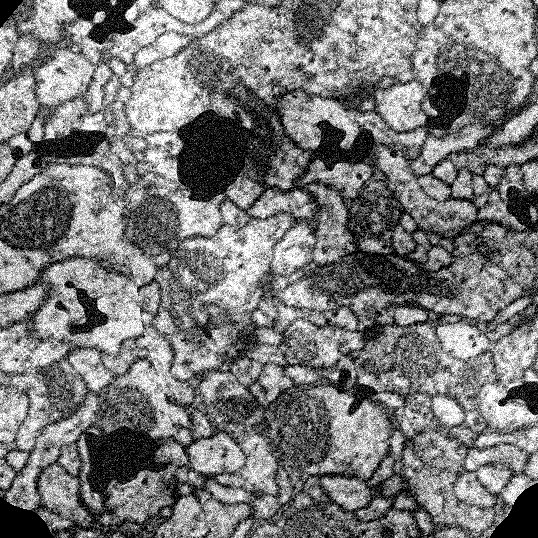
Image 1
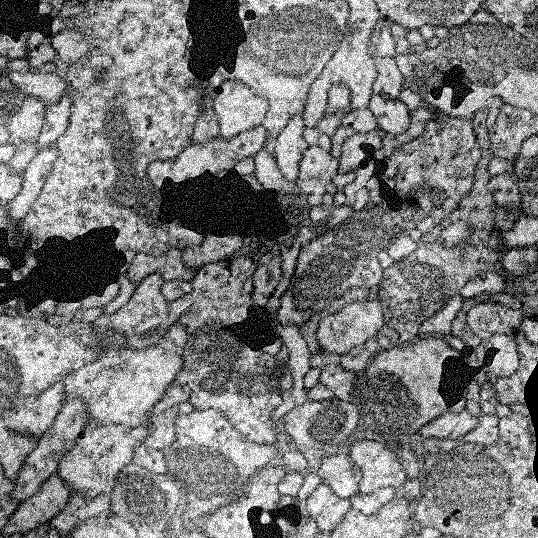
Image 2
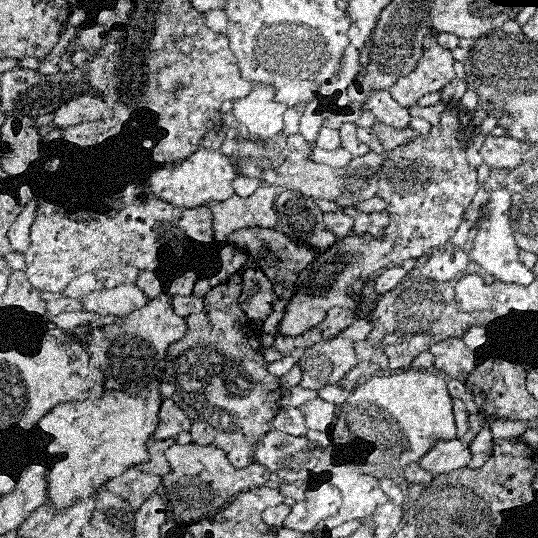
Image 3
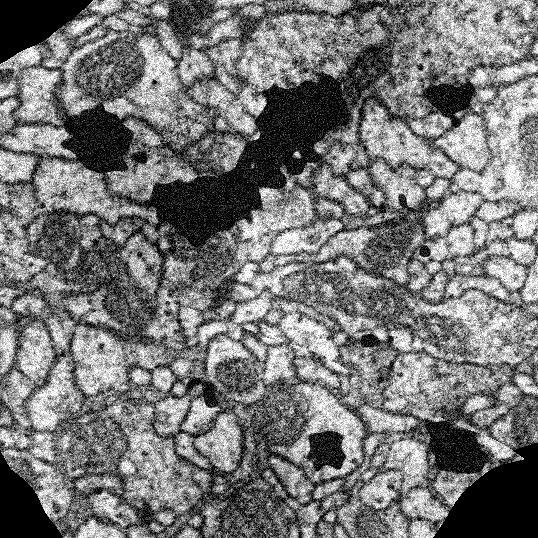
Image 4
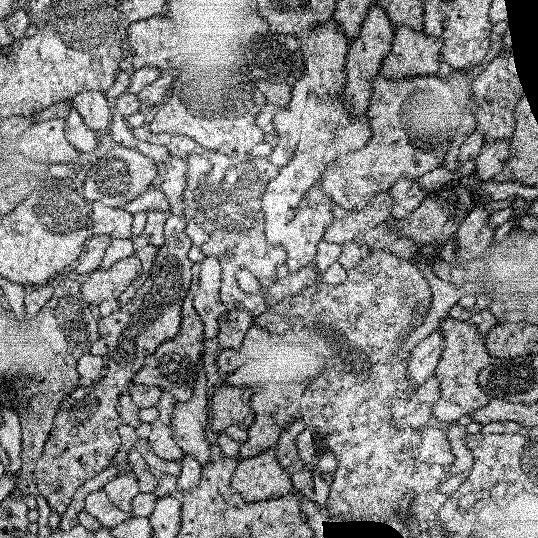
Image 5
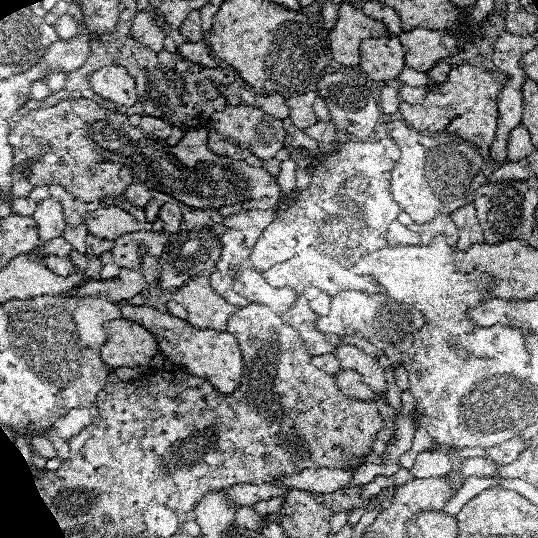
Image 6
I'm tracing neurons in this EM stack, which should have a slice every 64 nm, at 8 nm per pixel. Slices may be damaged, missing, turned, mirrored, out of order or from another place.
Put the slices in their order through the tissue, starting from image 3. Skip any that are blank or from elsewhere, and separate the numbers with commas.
3, 1, 6, 2, 4, 5

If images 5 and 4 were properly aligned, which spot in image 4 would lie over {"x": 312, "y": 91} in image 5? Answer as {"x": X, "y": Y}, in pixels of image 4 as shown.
{"x": 113, "y": 183}

